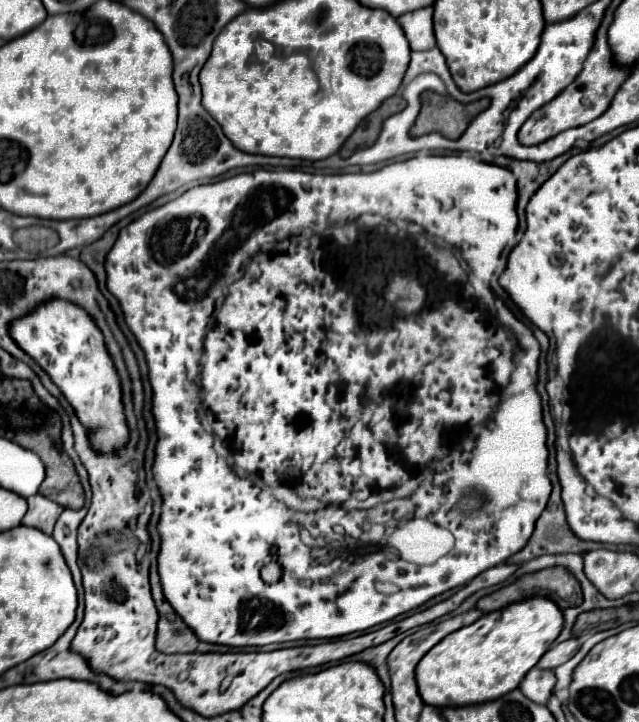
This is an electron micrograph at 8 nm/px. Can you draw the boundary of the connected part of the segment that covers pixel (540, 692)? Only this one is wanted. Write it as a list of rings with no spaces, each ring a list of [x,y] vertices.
[[[534,666],[522,680],[520,690],[538,704],[546,704],[548,698],[552,696],[556,686],[556,676],[552,670],[540,670],[538,666]]]

